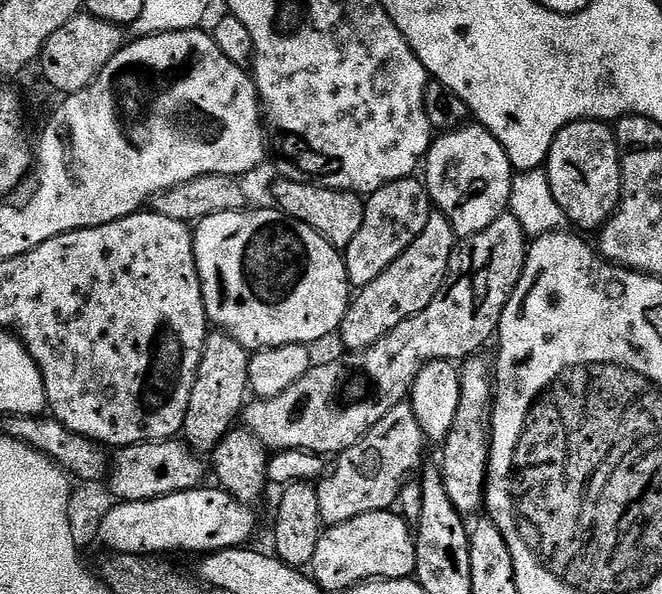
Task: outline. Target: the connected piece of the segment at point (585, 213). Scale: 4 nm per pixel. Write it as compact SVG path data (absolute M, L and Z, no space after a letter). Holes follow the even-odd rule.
M577 120L574 126L566 127L556 135L548 151L546 171L554 198L572 224L580 224L583 220L604 222L613 215L612 192L600 184L612 184L615 180L617 183L621 159L622 152L617 145L615 131L607 123ZM579 148L596 152L596 165L593 168L580 168L577 172L572 169L572 152ZM575 176L577 180L572 180Z

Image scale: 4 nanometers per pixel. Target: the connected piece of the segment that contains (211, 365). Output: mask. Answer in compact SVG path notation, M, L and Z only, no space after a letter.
M212 330L208 341L204 343L204 353L200 369L190 394L190 406L186 410L186 422L182 440L196 454L211 454L223 442L225 436L233 431L234 425L241 419L246 407L248 387L249 349L246 349L226 332Z

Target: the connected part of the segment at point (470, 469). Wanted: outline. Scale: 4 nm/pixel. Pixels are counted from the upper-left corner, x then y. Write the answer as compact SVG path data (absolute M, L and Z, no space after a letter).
M476 356L467 359L461 365L460 404L458 404L458 410L454 416L453 427L449 430L442 446L444 447L444 464L442 463L444 485L457 512L464 516L470 516L477 509L479 511L483 507L494 425L493 397L489 384L492 372L489 367L488 369L482 368L480 359L481 357Z

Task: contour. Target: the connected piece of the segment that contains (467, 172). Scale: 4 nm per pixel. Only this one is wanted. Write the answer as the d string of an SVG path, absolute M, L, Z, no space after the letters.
M464 126L464 136L452 140L452 152L456 152L456 160L448 160L448 164L460 164L460 184L464 184L464 194L455 195L460 204L456 204L453 227L457 237L467 238L486 230L509 207L514 169L498 138L479 126Z

